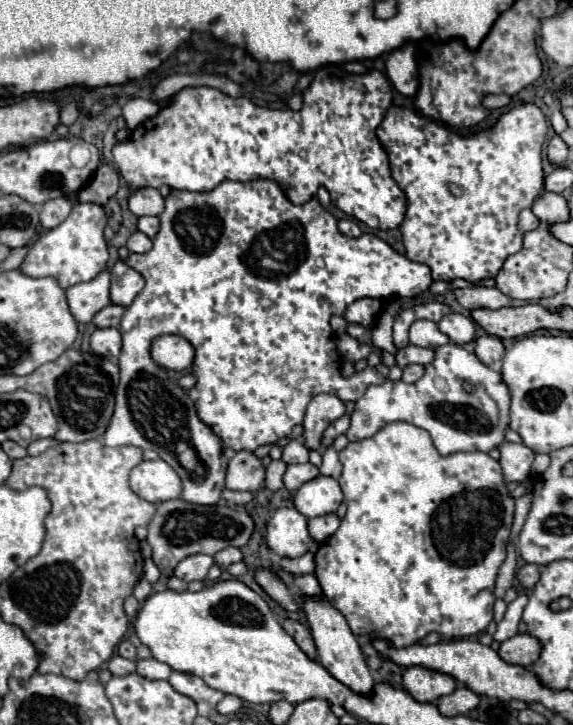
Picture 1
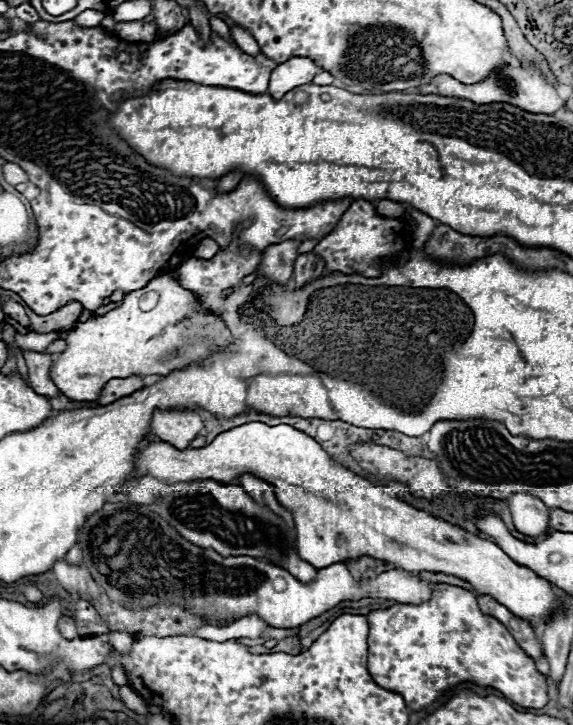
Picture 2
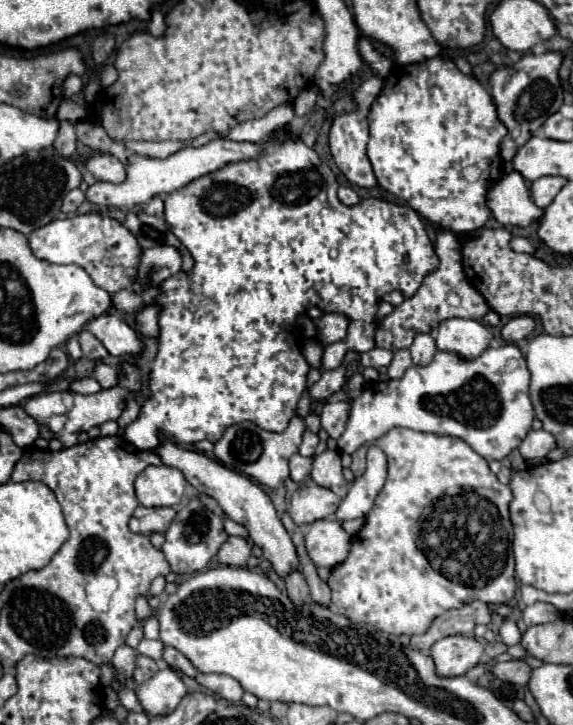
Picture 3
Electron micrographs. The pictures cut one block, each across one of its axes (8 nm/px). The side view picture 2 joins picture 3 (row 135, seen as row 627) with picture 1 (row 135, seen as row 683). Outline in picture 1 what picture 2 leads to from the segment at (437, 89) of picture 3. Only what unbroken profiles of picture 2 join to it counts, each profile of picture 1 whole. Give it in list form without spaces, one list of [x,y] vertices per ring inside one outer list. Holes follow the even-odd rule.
[[[530,102],[506,110],[492,126],[472,136],[462,136],[442,122],[422,116],[414,108],[392,106],[382,118],[376,136],[390,158],[392,176],[408,200],[408,210],[404,222],[400,224],[406,256],[414,262],[426,264],[432,270],[432,280],[464,278],[470,282],[480,282],[486,278],[496,278],[504,260],[522,248],[518,214],[524,208],[532,208],[534,200],[544,190],[542,146],[546,134],[546,118],[542,110]],[[450,184],[460,186],[462,194],[458,198],[450,194]]]

